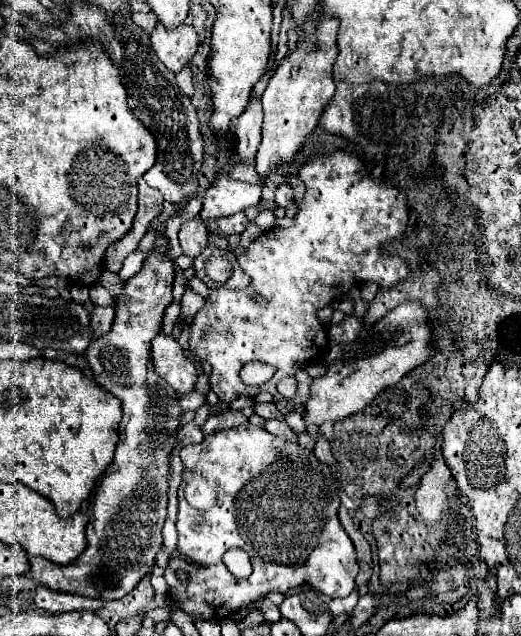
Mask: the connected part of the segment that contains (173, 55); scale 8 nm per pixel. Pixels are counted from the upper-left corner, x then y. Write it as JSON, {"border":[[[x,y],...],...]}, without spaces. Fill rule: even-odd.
{"border":[[[160,22],[150,34],[152,50],[170,72],[180,72],[198,48],[198,34],[190,24],[182,24],[174,30],[166,30]]]}

